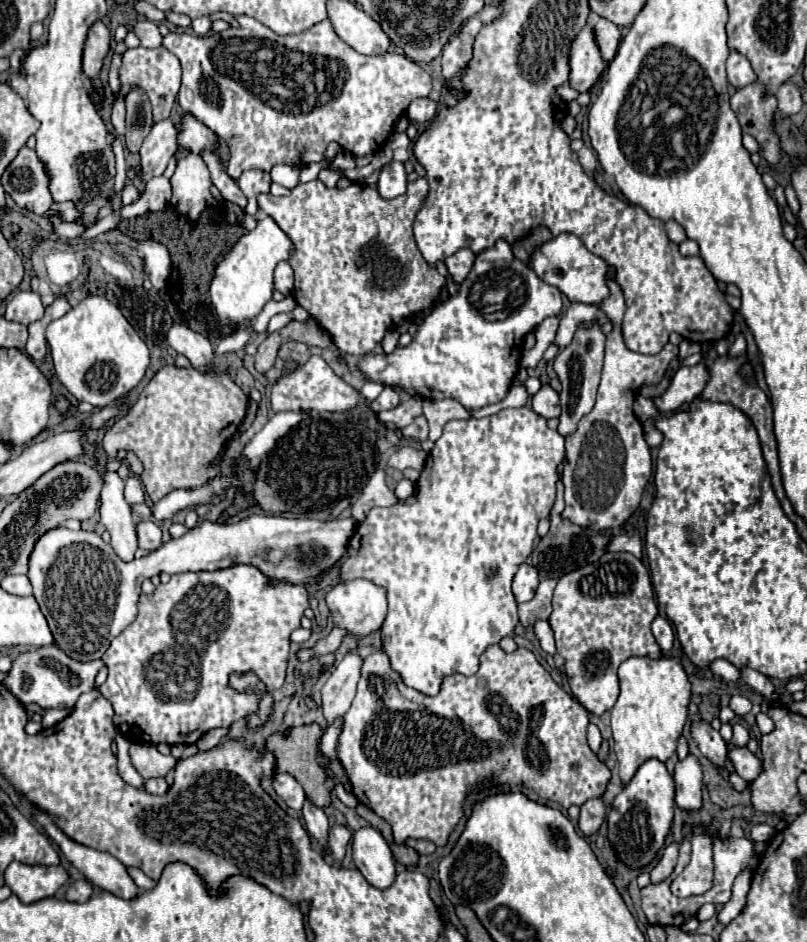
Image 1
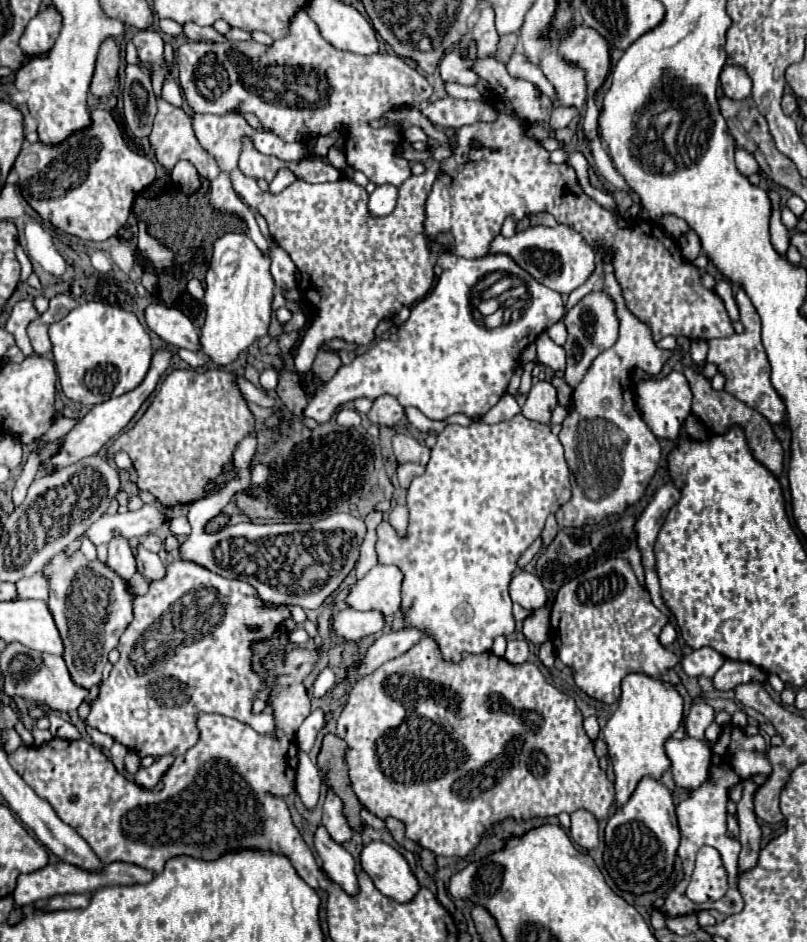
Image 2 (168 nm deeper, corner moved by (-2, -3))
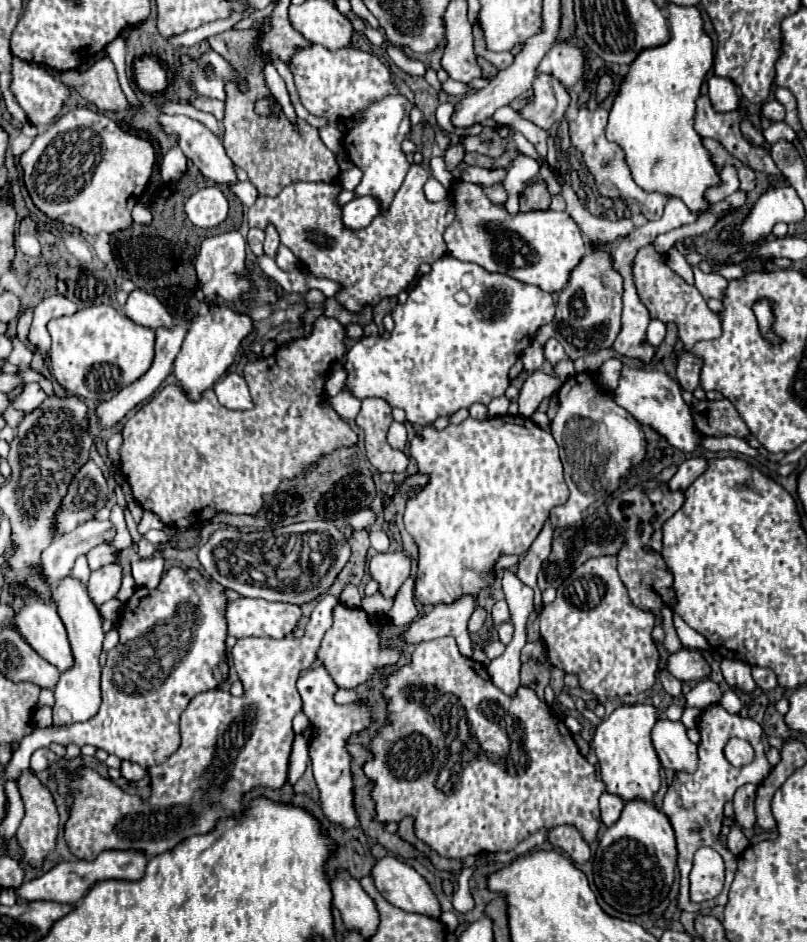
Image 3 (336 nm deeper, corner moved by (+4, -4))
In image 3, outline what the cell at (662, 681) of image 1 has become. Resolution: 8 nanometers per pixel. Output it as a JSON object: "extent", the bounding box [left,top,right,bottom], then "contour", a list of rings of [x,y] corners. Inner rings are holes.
{"extent":[593,704,661,826],"contour":[[[649,704],[619,706],[595,730],[593,750],[599,758],[601,780],[605,782],[607,792],[621,798],[619,800],[607,792],[601,796],[599,808],[601,808],[601,822],[605,826],[611,826],[619,820],[621,810],[623,810],[623,802],[631,802],[631,800],[651,802],[660,788],[661,763],[653,744],[651,744],[651,728],[655,726],[655,722],[657,722],[657,710]],[[613,746],[627,746],[627,748],[613,748]]]}

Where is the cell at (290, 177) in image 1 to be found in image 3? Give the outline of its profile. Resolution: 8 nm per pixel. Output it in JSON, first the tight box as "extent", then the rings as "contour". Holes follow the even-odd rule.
{"extent":[229,180,257,206],"contour":[[[249,180],[229,184],[229,188],[235,192],[235,196],[237,196],[245,206],[253,206],[253,204],[255,204],[255,200],[257,200],[257,188],[255,188]]]}

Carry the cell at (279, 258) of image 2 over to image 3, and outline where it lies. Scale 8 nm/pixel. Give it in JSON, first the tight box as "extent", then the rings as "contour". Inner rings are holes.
{"extent":[265,224,279,258],"contour":[[[267,224],[267,228],[265,228],[265,254],[273,258],[277,252],[277,246],[279,246],[279,234],[273,224]]]}

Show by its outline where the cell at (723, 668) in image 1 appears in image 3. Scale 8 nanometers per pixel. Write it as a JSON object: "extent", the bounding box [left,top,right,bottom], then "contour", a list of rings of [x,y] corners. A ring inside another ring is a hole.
{"extent":[539,556,659,698],"contour":[[[617,556],[591,558],[575,568],[575,572],[571,572],[567,580],[563,580],[563,584],[557,588],[557,598],[543,606],[539,618],[541,638],[547,646],[549,662],[567,674],[575,674],[583,690],[593,692],[599,698],[613,698],[625,694],[637,696],[655,684],[659,672],[659,652],[651,638],[655,616],[631,604],[627,588],[617,574]]]}

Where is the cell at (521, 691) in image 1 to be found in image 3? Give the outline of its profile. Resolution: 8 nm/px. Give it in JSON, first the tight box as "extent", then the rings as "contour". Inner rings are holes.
{"extent":[367,638,605,858],"contour":[[[435,638],[429,642],[421,642],[413,652],[413,662],[399,668],[395,674],[385,678],[383,682],[385,682],[383,694],[389,700],[389,710],[391,710],[391,724],[385,726],[381,730],[381,734],[369,746],[375,754],[375,760],[371,760],[371,764],[367,764],[367,776],[371,776],[371,780],[375,780],[375,792],[371,792],[371,796],[375,796],[379,822],[385,822],[385,824],[401,822],[405,816],[413,816],[417,838],[421,838],[425,844],[429,844],[437,854],[441,854],[445,858],[465,858],[465,856],[475,856],[477,852],[509,852],[521,840],[535,834],[537,830],[541,830],[541,828],[551,830],[551,828],[557,828],[563,824],[575,826],[587,844],[595,842],[599,826],[601,826],[599,798],[605,792],[605,784],[601,778],[597,778],[595,768],[579,754],[579,748],[573,742],[573,736],[565,728],[565,724],[559,722],[559,718],[555,718],[551,714],[549,706],[537,698],[533,688],[521,686],[517,696],[513,696],[513,698],[499,692],[499,688],[495,688],[495,684],[491,682],[485,666],[473,662],[471,658],[461,656],[455,640],[451,640],[451,638]]]}

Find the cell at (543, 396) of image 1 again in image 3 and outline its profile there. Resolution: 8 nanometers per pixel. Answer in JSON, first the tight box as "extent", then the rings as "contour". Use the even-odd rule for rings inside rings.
{"extent":[519,370,561,418],"contour":[[[535,370],[533,374],[529,374],[529,378],[525,380],[519,392],[519,414],[529,418],[537,410],[539,402],[555,394],[559,388],[561,388],[561,380],[557,376],[549,376],[541,370]]]}

